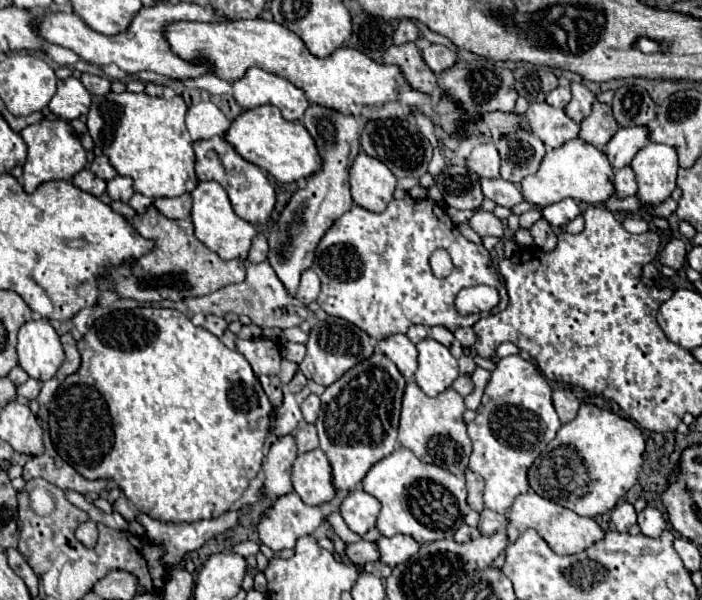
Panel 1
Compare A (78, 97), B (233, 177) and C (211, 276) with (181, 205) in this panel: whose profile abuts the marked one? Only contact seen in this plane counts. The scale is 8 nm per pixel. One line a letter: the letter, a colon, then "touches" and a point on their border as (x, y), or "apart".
A: apart
B: apart
C: touches (166, 215)

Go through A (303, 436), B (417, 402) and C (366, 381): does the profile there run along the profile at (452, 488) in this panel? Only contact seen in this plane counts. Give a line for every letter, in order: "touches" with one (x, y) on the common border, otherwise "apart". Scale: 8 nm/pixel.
A: apart
B: touches (430, 463)
C: touches (377, 461)

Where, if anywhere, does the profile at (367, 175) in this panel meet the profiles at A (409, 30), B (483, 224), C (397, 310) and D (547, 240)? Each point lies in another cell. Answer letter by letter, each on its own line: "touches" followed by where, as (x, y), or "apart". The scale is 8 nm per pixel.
A: apart
B: apart
C: touches (372, 211)
D: apart

